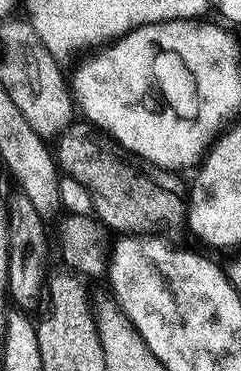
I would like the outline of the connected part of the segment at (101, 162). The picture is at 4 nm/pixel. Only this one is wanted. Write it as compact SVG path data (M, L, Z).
M74 123L59 138L58 165L67 176L78 179L88 191L92 199L92 213L101 224L120 235L131 235L141 239L153 235L168 235L164 233L180 233L188 224L188 203L186 200L186 185L179 181L177 174L171 169L163 169L149 161L141 161L134 153L129 153L107 135L97 135L93 126L88 123Z

